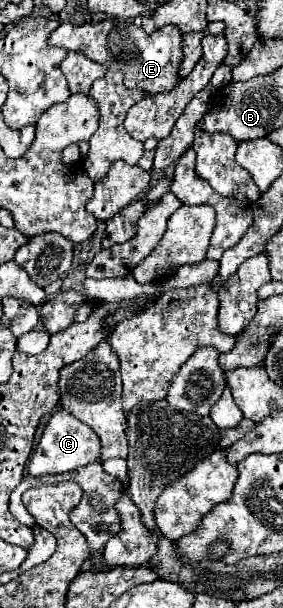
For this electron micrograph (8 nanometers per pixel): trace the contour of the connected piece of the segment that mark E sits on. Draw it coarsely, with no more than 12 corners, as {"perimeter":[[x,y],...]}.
{"perimeter":[[128,20],[60,24],[50,46],[152,96],[180,82],[182,32]]}

